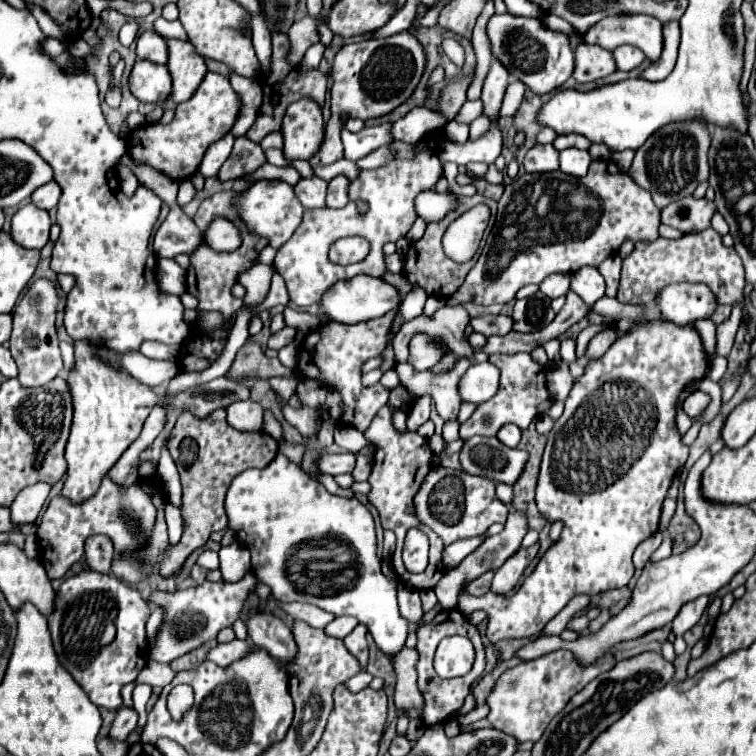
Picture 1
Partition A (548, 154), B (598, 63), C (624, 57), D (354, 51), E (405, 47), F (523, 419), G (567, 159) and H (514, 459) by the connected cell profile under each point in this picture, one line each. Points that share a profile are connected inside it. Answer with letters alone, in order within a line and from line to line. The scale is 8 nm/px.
A
B
C
D E
F
G
H

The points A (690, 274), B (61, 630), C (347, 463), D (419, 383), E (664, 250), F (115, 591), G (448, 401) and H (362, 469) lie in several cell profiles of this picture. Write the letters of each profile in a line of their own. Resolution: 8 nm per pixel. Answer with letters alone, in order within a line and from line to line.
A E
B F
C
D G
H

